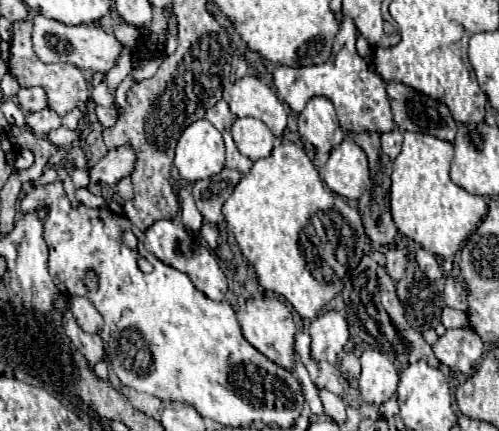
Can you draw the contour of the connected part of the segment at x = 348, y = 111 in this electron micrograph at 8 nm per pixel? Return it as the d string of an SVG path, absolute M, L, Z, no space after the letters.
M350 18L342 20L342 26L334 38L332 56L328 62L324 62L320 66L304 66L304 68L276 66L274 84L276 84L276 90L280 88L280 96L294 112L302 112L304 104L312 96L324 96L324 98L332 100L336 114L338 114L338 126L344 132L384 134L384 132L390 132L396 128L394 120L392 120L390 100L386 94L386 80L382 76L378 76L376 72L370 72L368 64L358 56L356 26Z

